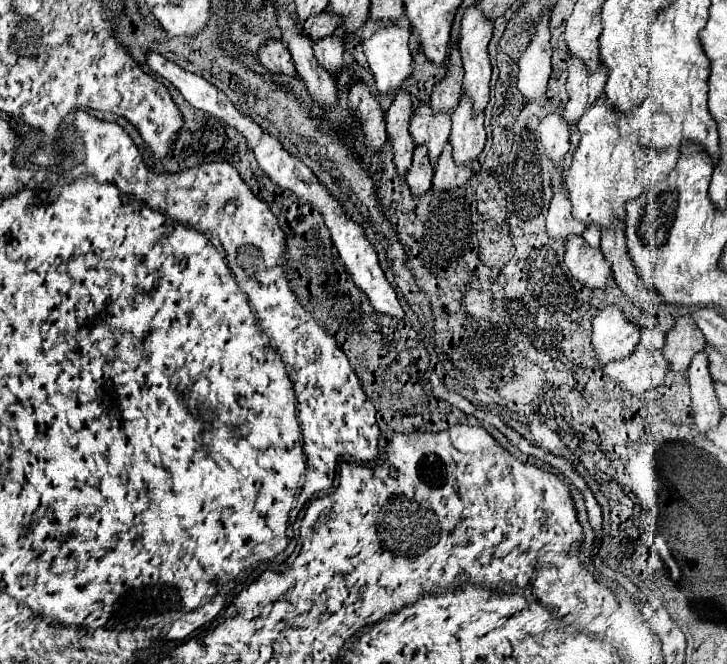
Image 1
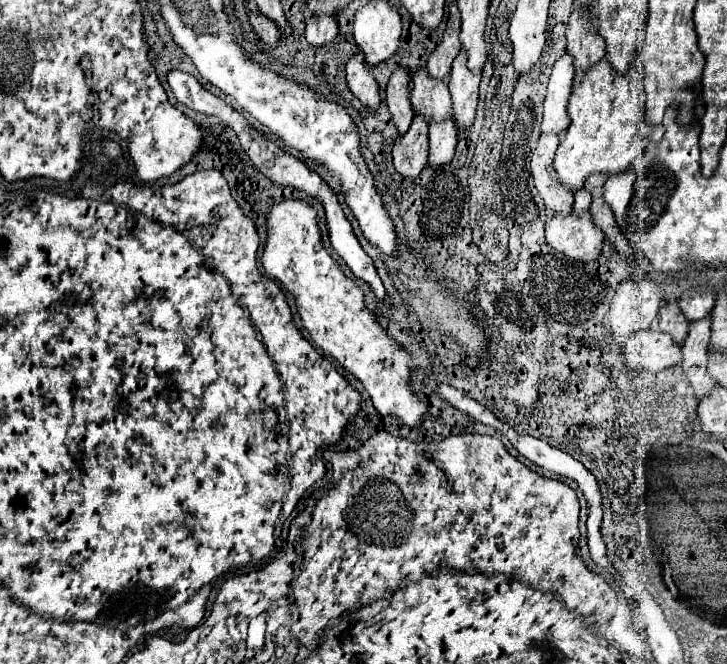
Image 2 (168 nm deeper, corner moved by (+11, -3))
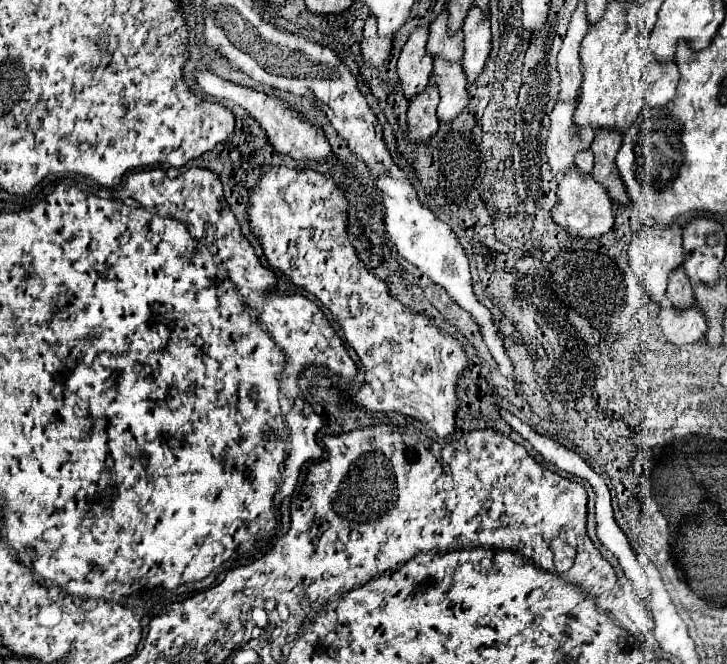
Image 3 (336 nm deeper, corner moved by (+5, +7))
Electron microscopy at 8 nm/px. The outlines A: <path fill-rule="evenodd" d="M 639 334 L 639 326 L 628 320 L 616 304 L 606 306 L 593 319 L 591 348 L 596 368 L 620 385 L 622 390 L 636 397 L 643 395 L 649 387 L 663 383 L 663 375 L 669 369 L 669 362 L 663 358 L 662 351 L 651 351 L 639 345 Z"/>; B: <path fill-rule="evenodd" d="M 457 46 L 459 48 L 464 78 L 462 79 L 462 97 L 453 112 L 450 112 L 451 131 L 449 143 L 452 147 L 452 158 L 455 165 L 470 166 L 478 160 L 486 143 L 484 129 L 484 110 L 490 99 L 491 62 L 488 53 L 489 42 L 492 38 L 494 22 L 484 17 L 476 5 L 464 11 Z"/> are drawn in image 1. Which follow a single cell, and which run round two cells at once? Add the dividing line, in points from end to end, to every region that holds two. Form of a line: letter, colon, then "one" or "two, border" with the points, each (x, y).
A: two, border (638, 344), (628, 355), (622, 359), (609, 362), (602, 370)
B: two, border (462, 94), (469, 100), (473, 115), (483, 114)

